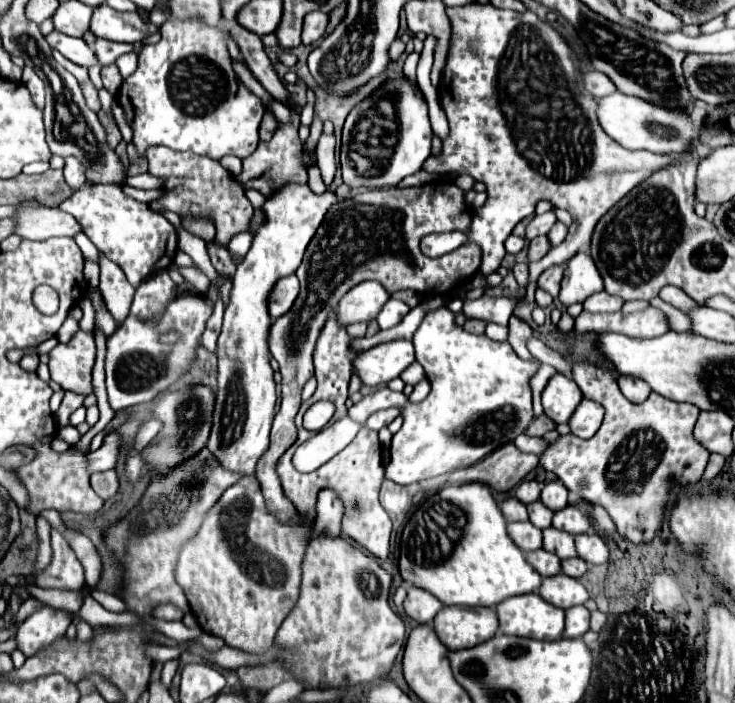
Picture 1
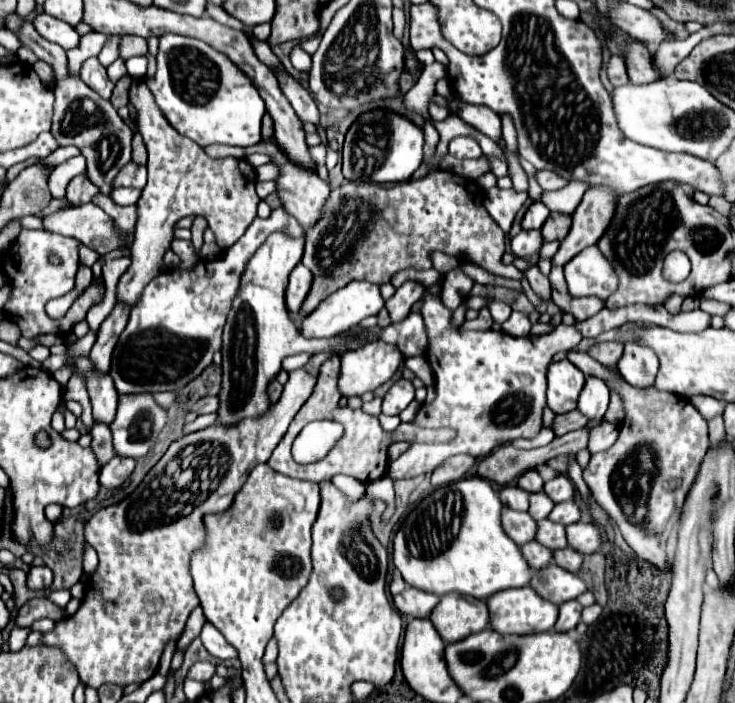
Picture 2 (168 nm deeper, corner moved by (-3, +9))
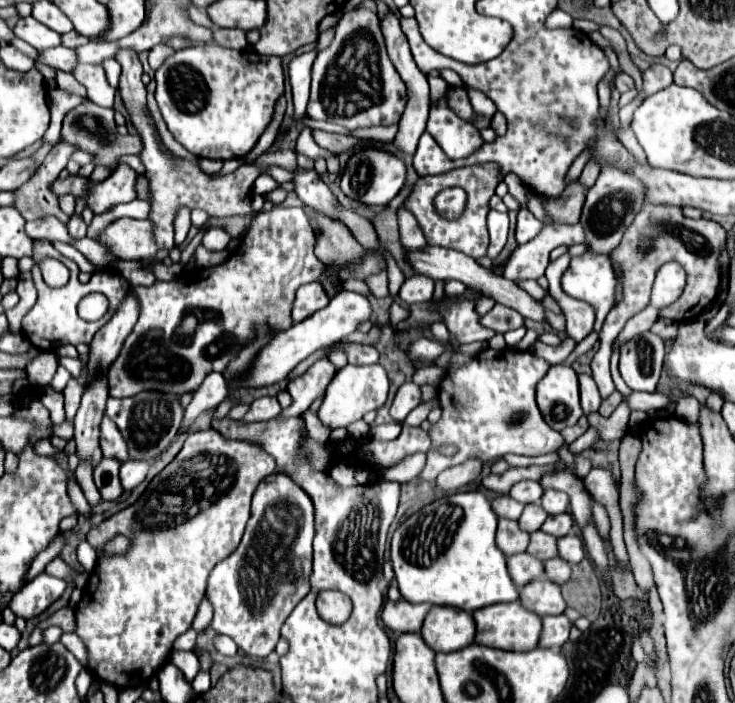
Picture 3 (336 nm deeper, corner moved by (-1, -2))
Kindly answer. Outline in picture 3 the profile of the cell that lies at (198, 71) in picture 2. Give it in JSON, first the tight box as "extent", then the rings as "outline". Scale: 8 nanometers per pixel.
{"extent":[156,43,284,159],"outline":[[[216,43],[196,45],[176,51],[164,61],[156,71],[156,103],[160,113],[174,135],[174,139],[184,145],[198,159],[242,159],[266,131],[274,117],[274,105],[284,95],[284,71],[282,57],[262,57],[256,51],[236,51],[226,49]]]}

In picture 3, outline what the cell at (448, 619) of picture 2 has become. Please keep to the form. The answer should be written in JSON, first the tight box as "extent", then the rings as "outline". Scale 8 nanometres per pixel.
{"extent":[422,605,476,653],"outline":[[[434,605],[422,625],[422,639],[436,653],[458,651],[474,641],[476,625],[470,613],[456,607]]]}

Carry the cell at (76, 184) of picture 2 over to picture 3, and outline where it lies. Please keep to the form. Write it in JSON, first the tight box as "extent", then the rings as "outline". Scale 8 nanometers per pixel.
{"extent":[68,215,86,239],"outline":[[[72,215],[72,217],[70,217],[70,223],[68,223],[68,233],[70,233],[72,239],[82,239],[82,237],[86,237],[86,223],[84,223],[80,217]]]}

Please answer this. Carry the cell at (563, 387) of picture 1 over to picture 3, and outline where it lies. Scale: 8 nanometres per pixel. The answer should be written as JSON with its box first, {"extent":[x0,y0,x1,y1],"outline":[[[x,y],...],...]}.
{"extent":[536,365,582,431],"outline":[[[552,365],[536,387],[536,403],[544,421],[562,431],[582,417],[578,399],[578,375],[568,365]]]}

